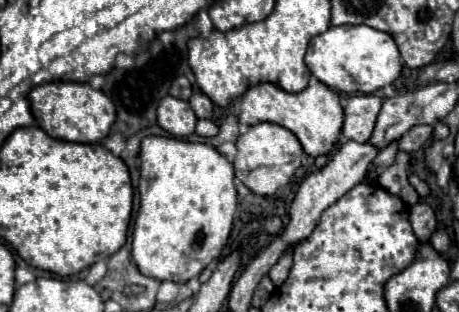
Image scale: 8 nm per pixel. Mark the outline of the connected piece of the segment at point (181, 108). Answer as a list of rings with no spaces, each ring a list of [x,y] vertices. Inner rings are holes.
[[[165,96],[157,108],[157,122],[169,134],[177,138],[187,138],[195,132],[197,116],[193,108],[189,108],[189,102],[177,100],[173,96]]]

